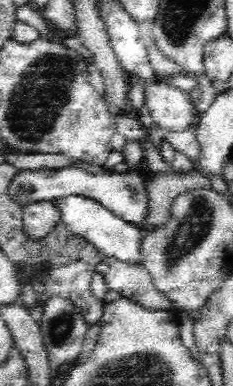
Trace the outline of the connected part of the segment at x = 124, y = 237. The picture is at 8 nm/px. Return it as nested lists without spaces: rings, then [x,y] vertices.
[[[69,195],[69,197],[55,197],[49,199],[49,203],[55,207],[55,211],[59,213],[59,221],[75,235],[81,237],[83,241],[87,241],[89,245],[93,245],[97,251],[103,251],[107,257],[123,257],[123,259],[139,259],[139,251],[141,251],[141,229],[137,229],[135,225],[123,223],[117,217],[113,217],[109,211],[105,211],[99,203],[81,197],[81,195]]]

